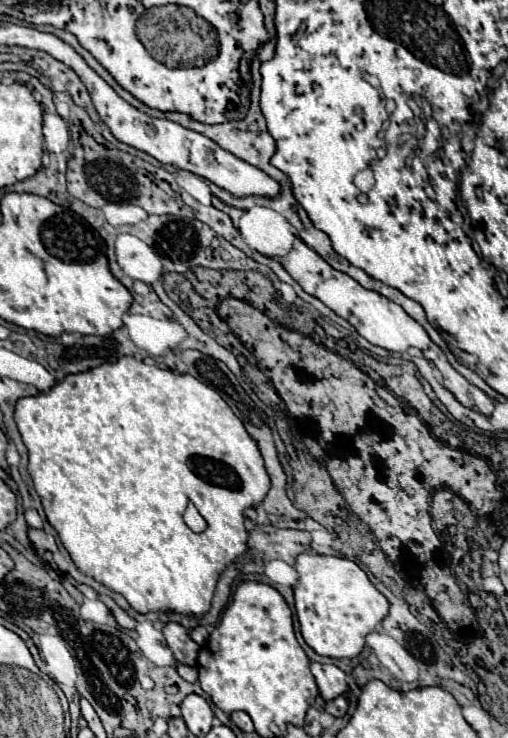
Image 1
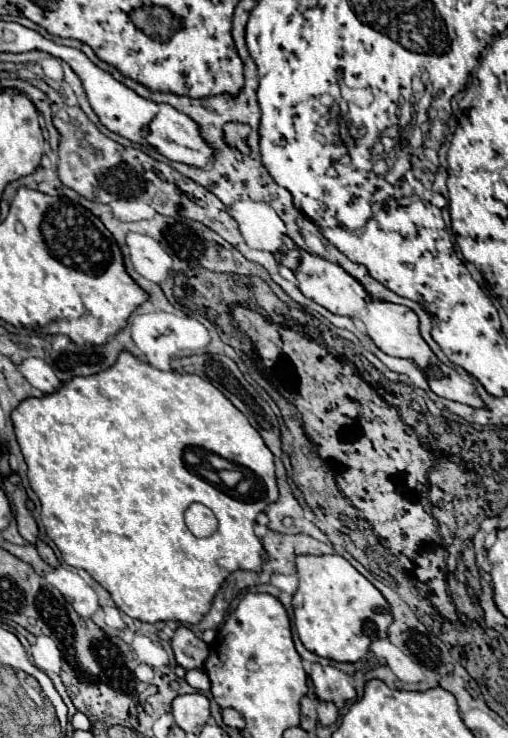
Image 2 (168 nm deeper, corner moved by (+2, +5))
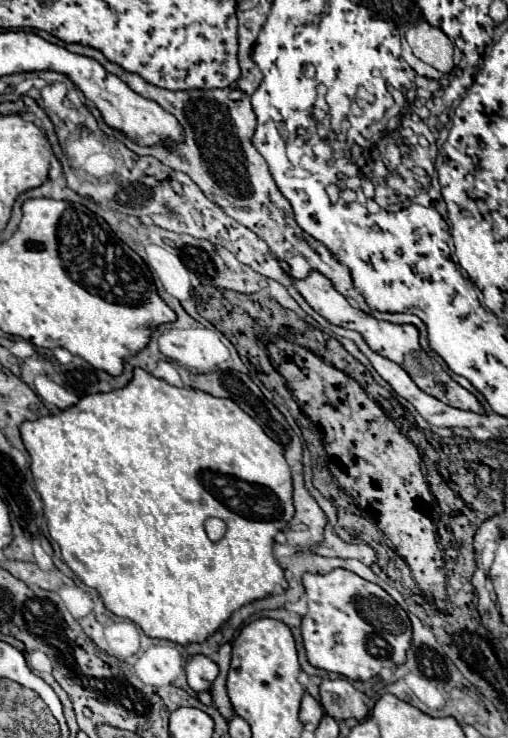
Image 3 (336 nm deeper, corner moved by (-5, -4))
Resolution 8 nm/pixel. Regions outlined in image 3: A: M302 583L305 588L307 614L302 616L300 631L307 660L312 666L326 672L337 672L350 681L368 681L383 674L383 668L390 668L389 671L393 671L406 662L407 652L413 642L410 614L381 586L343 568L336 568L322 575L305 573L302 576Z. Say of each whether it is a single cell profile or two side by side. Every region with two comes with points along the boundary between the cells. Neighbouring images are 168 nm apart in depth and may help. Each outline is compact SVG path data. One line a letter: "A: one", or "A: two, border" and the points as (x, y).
A: one

